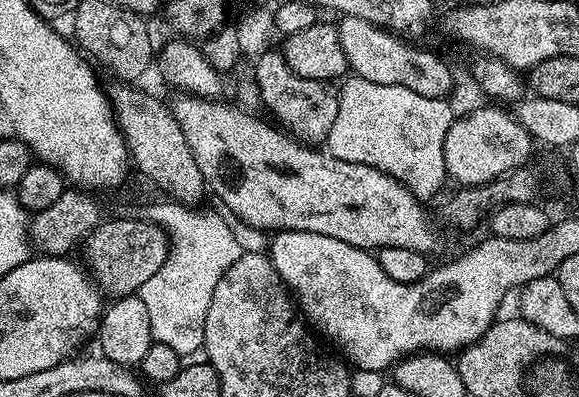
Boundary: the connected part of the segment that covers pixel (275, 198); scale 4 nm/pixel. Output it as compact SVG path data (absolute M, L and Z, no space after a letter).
M185 93L179 94L177 96L178 100L175 103L172 103L172 110L174 112L174 116L176 117L176 121L180 125L180 129L184 129L184 141L188 141L188 149L192 149L192 157L196 157L196 165L200 165L200 173L204 177L204 181L206 182L209 194L212 196L215 195L216 198L219 199L220 202L223 203L224 206L227 207L228 210L231 211L232 214L235 215L236 218L239 219L242 223L247 223L250 227L255 227L258 231L270 231L269 233L277 233L280 231L303 231L304 233L320 233L324 237L336 237L336 241L348 241L348 245L356 245L357 247L364 247L367 249L377 249L380 247L400 247L402 249L416 249L420 252L420 254L429 256L431 254L430 251L434 251L438 247L438 231L434 228L434 223L432 220L426 216L426 211L424 208L423 200L418 199L411 193L409 189L405 187L403 183L400 181L396 181L392 177L388 177L383 173L380 169L372 169L372 165L360 165L359 163L353 163L352 161L340 161L340 157L336 157L335 155L327 153L322 149L315 149L310 145L303 145L297 138L291 137L289 134L286 134L283 130L280 130L277 126L272 127L270 124L265 123L262 119L257 119L254 113L251 113L249 110L246 110L242 106L235 105L233 102L230 103L218 103L222 101L215 101L214 99L199 99L196 95L187 95Z

